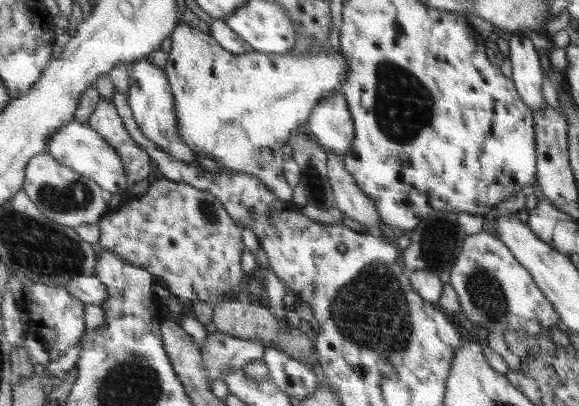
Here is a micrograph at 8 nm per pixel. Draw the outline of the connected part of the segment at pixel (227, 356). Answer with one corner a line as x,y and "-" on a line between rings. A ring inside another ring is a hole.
220,330
208,334
200,353
206,380
224,378
228,370
243,368
251,360
260,359
265,354
264,344
258,340
237,338

